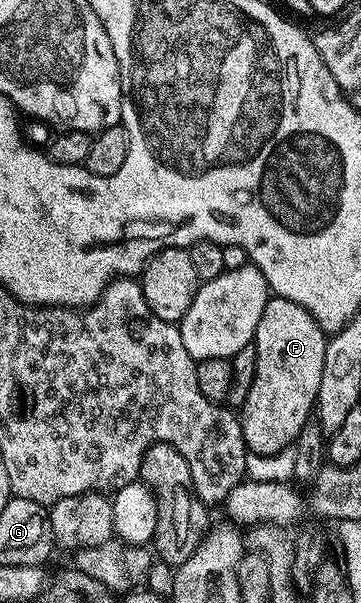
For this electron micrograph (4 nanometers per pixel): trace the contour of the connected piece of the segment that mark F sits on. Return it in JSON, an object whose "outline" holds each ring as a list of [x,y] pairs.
{"outline":[[[271,297],[263,309],[263,317],[259,317],[255,342],[255,381],[251,381],[251,393],[247,393],[247,401],[239,408],[241,432],[245,438],[246,448],[252,454],[277,455],[280,451],[292,448],[303,425],[314,414],[319,381],[323,381],[327,332],[318,325],[315,317],[311,317],[311,313],[307,313],[307,309],[303,309],[303,305],[295,305],[295,301],[287,301],[280,297]]]}

